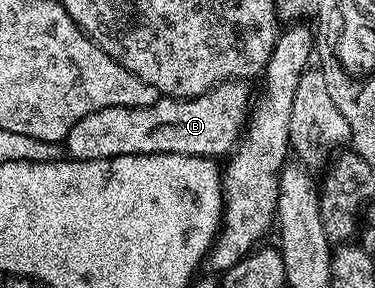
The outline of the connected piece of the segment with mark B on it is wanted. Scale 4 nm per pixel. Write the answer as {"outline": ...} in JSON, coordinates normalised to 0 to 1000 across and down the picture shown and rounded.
{"outline":[[[603,278],[581,299],[571,299],[549,326],[520,333],[504,347],[421,340],[405,361],[392,361],[387,375],[283,368],[283,382],[251,382],[251,396],[229,396],[229,410],[208,410],[208,424],[197,424],[197,438],[187,438],[176,490],[179,538],[197,556],[259,556],[261,549],[355,542],[357,535],[605,545],[627,514],[632,486],[648,462],[651,434],[661,424],[667,385],[661,299],[648,278]]]}

